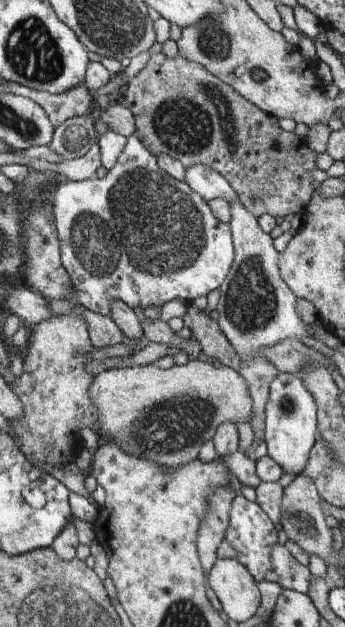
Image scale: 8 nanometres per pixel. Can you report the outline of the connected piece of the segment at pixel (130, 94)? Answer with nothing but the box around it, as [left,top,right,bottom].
[123,52,315,221]

